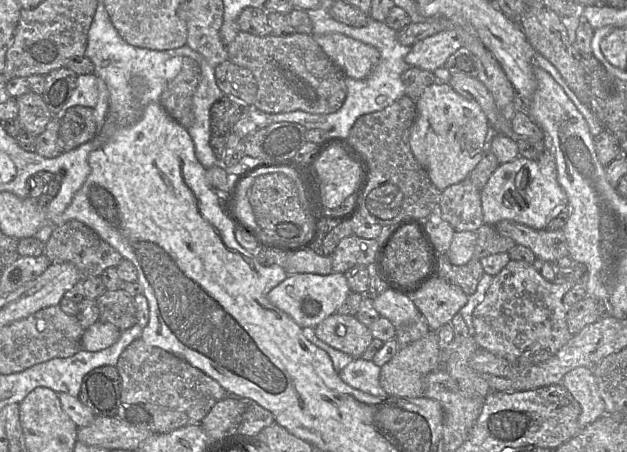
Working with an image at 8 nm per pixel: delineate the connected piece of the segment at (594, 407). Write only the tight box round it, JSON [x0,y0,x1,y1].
[561,367,605,428]

